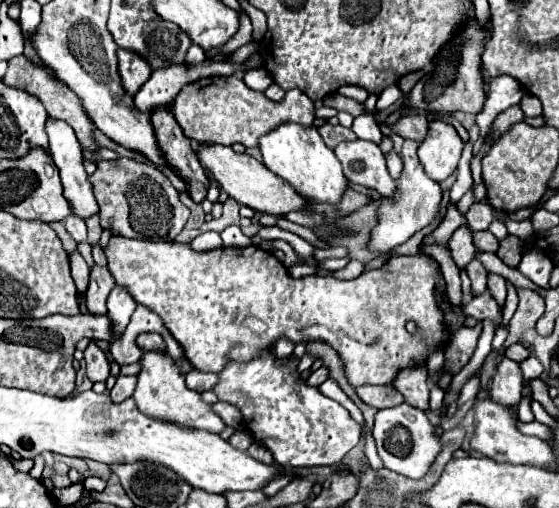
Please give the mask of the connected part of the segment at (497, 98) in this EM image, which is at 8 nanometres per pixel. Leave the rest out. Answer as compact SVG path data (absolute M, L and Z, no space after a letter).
M496 77L490 83L488 99L484 103L482 113L476 117L476 123L480 129L479 139L473 147L473 155L480 150L486 136L491 130L492 123L502 111L506 111L512 105L518 105L524 95L524 89L516 87L512 77Z

